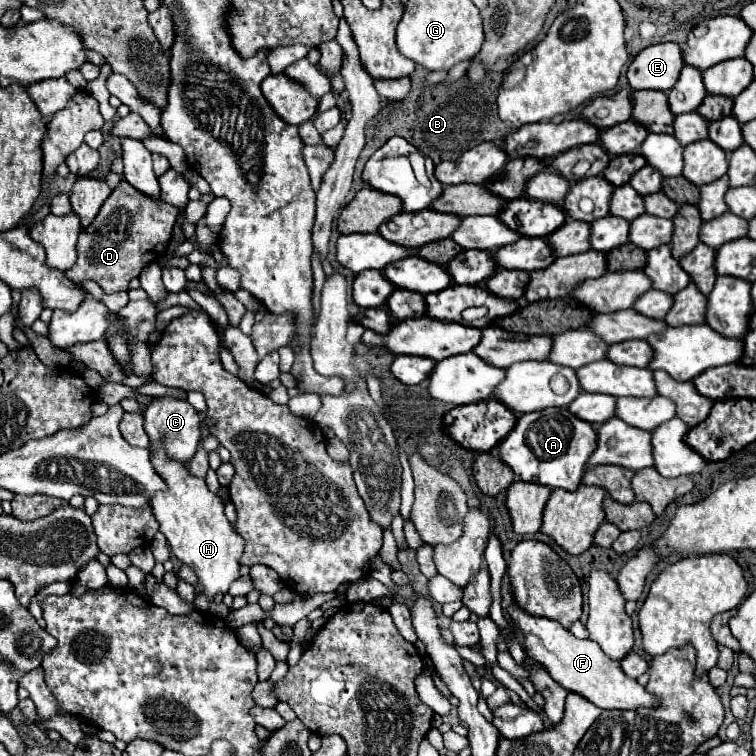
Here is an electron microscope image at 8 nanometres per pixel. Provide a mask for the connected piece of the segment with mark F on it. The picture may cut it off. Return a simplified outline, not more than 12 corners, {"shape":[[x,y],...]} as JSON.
{"shape":[[502,601],[524,651],[600,709],[658,707],[598,643]]}

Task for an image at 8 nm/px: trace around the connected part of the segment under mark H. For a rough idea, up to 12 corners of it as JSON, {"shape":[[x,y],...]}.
{"shape":[[150,449],[168,483],[152,511],[202,585],[198,611],[240,579],[244,539],[186,465]]}

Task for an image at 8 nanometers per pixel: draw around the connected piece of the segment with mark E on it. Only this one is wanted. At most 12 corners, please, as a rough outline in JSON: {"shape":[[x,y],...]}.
{"shape":[[658,43],[628,67],[632,89],[668,91],[682,63],[678,43]]}

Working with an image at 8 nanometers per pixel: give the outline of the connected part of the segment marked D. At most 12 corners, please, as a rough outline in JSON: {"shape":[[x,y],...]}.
{"shape":[[122,179],[66,271],[106,294],[164,257],[178,209]]}

